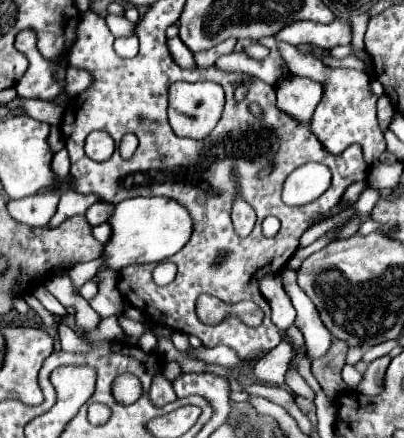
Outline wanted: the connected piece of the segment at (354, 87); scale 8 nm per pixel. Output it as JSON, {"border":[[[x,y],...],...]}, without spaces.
{"border":[[[277,43],[277,49],[285,63],[289,65],[289,71],[299,77],[307,77],[315,83],[321,83],[323,87],[323,97],[311,117],[309,129],[311,133],[321,141],[321,145],[337,155],[343,153],[351,143],[357,143],[363,147],[363,157],[365,163],[375,169],[379,165],[379,155],[385,151],[385,139],[383,133],[377,125],[377,95],[371,93],[369,87],[369,75],[365,71],[357,69],[331,69],[323,65],[321,61],[313,59],[311,55],[301,55],[293,45],[287,43]]]}

